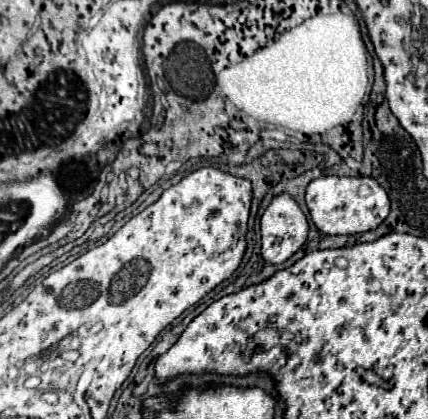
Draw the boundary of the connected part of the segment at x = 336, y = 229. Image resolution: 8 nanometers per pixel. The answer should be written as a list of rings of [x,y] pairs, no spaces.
[[[321,176],[311,180],[307,186],[305,202],[311,212],[315,226],[329,236],[335,234],[361,234],[375,230],[389,212],[387,192],[373,178],[341,178],[341,176]]]

